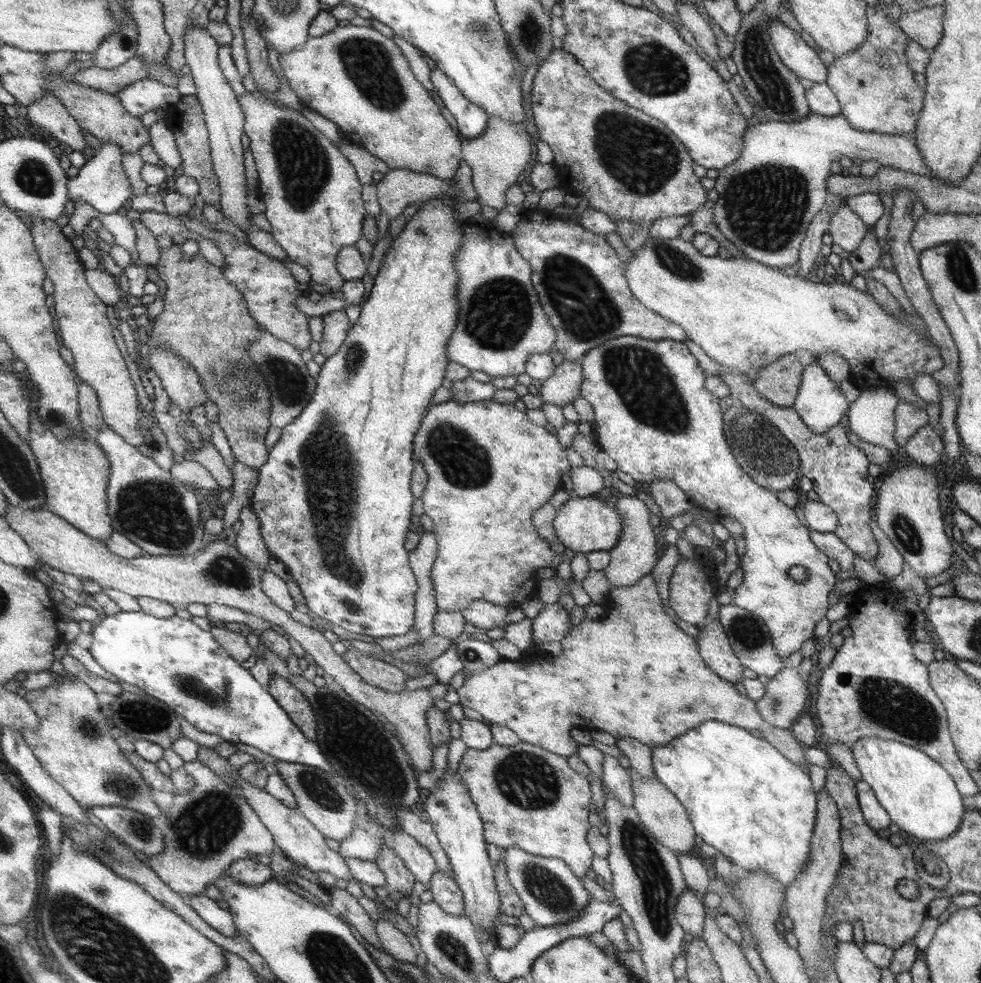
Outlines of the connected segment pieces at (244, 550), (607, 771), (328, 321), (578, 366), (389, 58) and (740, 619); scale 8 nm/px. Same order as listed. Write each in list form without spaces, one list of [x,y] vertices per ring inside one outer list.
[[[250,505],[241,508],[239,519],[242,527],[238,532],[236,547],[244,557],[252,559],[263,571],[267,571],[267,565],[271,558],[271,553],[264,542],[264,537],[260,533],[260,521]]]
[[[609,754],[604,756],[602,770],[606,790],[610,794],[616,794],[620,802],[633,806],[634,791],[632,791],[632,777],[630,777],[629,770],[618,763],[618,758]]]
[[[344,310],[328,312],[321,316],[323,320],[323,336],[320,342],[320,353],[326,357],[339,352],[340,344],[347,340],[350,322]]]
[[[564,360],[556,367],[555,373],[543,382],[539,397],[544,403],[563,408],[581,396],[582,386],[582,361]]]
[[[342,26],[331,33],[310,36],[303,45],[279,56],[282,71],[304,107],[311,108],[335,122],[348,140],[383,160],[389,169],[404,168],[442,180],[452,180],[462,160],[460,140],[454,128],[440,114],[428,90],[412,76],[400,48],[372,27]]]
[[[733,602],[727,605],[720,605],[719,619],[723,623],[724,630],[728,638],[731,639],[731,645],[734,651],[739,655],[740,662],[744,667],[754,670],[758,675],[775,677],[780,673],[784,665],[784,660],[780,657],[778,651],[775,649],[774,636],[771,634],[771,629],[752,611],[744,610],[744,607],[736,606]]]

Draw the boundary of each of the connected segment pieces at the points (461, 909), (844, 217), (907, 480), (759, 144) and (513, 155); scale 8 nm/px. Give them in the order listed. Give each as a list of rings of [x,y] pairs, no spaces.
[[[437,869],[428,884],[434,896],[434,903],[439,903],[447,914],[455,916],[465,915],[464,893],[458,887],[454,877],[446,876],[446,872]]]
[[[845,203],[838,206],[836,212],[830,216],[830,227],[827,232],[832,235],[834,244],[851,253],[864,240],[868,230],[864,221]]]
[[[921,465],[885,472],[878,483],[876,500],[876,524],[898,549],[905,563],[924,580],[947,571],[952,560],[952,544],[944,532],[940,488],[934,470]]]
[[[810,112],[806,118],[796,122],[755,122],[752,127],[748,127],[744,156],[740,156],[734,164],[719,171],[719,176],[715,178],[716,205],[713,214],[719,231],[747,258],[782,270],[786,266],[794,266],[799,261],[799,252],[812,220],[823,212],[824,205],[830,197],[826,180],[832,174],[831,164],[842,157],[858,157],[863,161],[874,159],[882,166],[932,177],[932,170],[924,162],[919,144],[909,135],[906,137],[856,130],[841,114],[824,116]]]
[[[490,116],[487,130],[476,138],[464,138],[464,160],[472,169],[472,182],[477,201],[482,205],[502,210],[507,205],[506,191],[517,184],[517,178],[532,158],[531,138],[524,124],[514,124],[504,118]]]

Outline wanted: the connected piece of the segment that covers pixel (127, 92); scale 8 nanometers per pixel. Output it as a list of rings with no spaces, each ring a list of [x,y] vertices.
[[[151,79],[134,82],[118,95],[127,110],[136,118],[140,118],[150,110],[169,110],[170,106],[175,105],[181,97],[177,88],[160,85]]]

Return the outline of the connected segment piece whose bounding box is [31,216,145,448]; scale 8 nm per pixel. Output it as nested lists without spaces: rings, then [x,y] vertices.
[[[40,216],[31,217],[36,244],[43,263],[47,266],[49,278],[55,285],[55,308],[61,325],[61,338],[74,351],[75,370],[82,380],[98,391],[105,422],[127,443],[137,448],[140,444],[145,444],[144,436],[138,436],[138,398],[130,380],[130,372],[124,364],[124,354],[114,338],[114,326],[108,318],[108,304],[96,294],[87,275],[88,269],[78,254],[79,249],[72,239],[62,233],[63,228],[58,226],[58,222]]]

